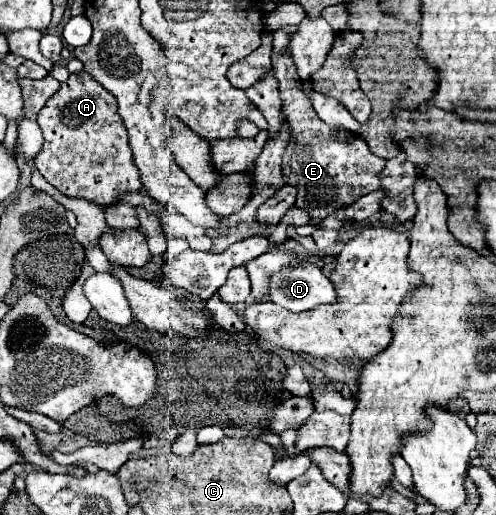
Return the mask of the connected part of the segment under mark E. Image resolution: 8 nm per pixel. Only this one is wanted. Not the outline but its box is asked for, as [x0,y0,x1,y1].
[272,26,384,220]

